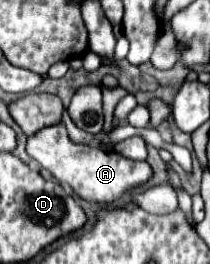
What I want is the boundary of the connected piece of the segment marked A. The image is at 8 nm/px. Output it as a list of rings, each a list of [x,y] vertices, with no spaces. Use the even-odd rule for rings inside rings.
[[[62,123],[54,127],[46,127],[32,137],[28,137],[26,151],[32,159],[36,159],[44,169],[48,169],[60,185],[68,185],[78,193],[80,199],[88,203],[108,205],[110,201],[120,199],[124,193],[134,191],[136,187],[148,183],[154,177],[152,167],[146,161],[132,161],[116,151],[100,151],[88,145],[74,143],[68,137],[68,131]]]

